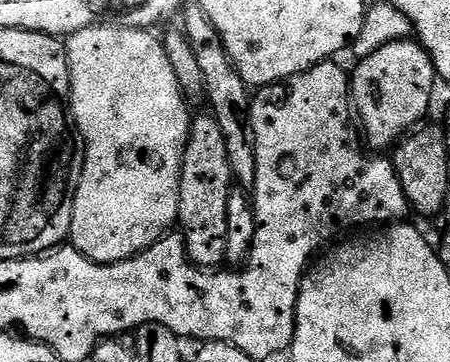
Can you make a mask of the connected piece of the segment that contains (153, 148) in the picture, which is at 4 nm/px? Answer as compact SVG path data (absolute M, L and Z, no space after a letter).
M94 24L91 28L79 30L74 36L64 41L65 53L69 59L69 77L71 90L69 103L71 105L71 119L79 133L80 139L89 149L84 149L83 163L79 171L81 177L75 190L75 202L71 214L71 230L68 243L88 260L96 264L118 264L145 252L155 242L162 240L170 231L169 228L178 223L179 186L181 185L181 163L185 157L185 147L189 141L189 125L191 123L191 108L179 86L179 78L175 78L175 70L171 70L171 58L167 58L167 50L160 39L153 37L152 31L144 28L116 28L113 24Z

